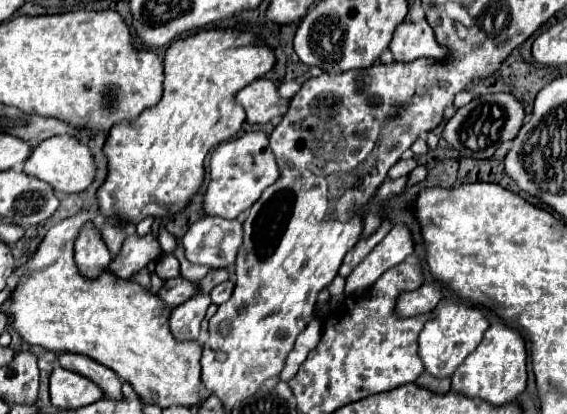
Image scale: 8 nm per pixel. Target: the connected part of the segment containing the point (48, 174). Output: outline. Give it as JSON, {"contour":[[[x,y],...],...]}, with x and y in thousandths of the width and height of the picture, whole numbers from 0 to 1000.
{"contour":[[[99,326],[60,355],[53,384],[42,394],[42,413],[56,428],[88,442],[102,471],[123,471],[145,466],[159,452],[159,442],[169,428],[169,394],[152,345],[141,345],[127,326]]]}

